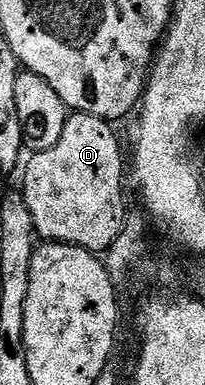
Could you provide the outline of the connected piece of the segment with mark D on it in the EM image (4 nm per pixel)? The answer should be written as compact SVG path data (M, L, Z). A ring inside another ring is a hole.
M72 112L66 122L66 130L62 130L62 138L58 142L58 146L50 146L50 150L42 150L41 152L31 153L27 157L24 168L24 185L22 191L24 201L30 210L30 216L34 218L34 226L36 227L37 237L41 241L51 242L54 244L73 244L79 248L85 248L87 252L95 252L104 254L111 249L112 244L122 234L126 223L126 215L124 216L124 176L126 180L126 152L120 149L120 140L116 137L116 132L109 121L98 118L94 114L86 114L85 112Z

